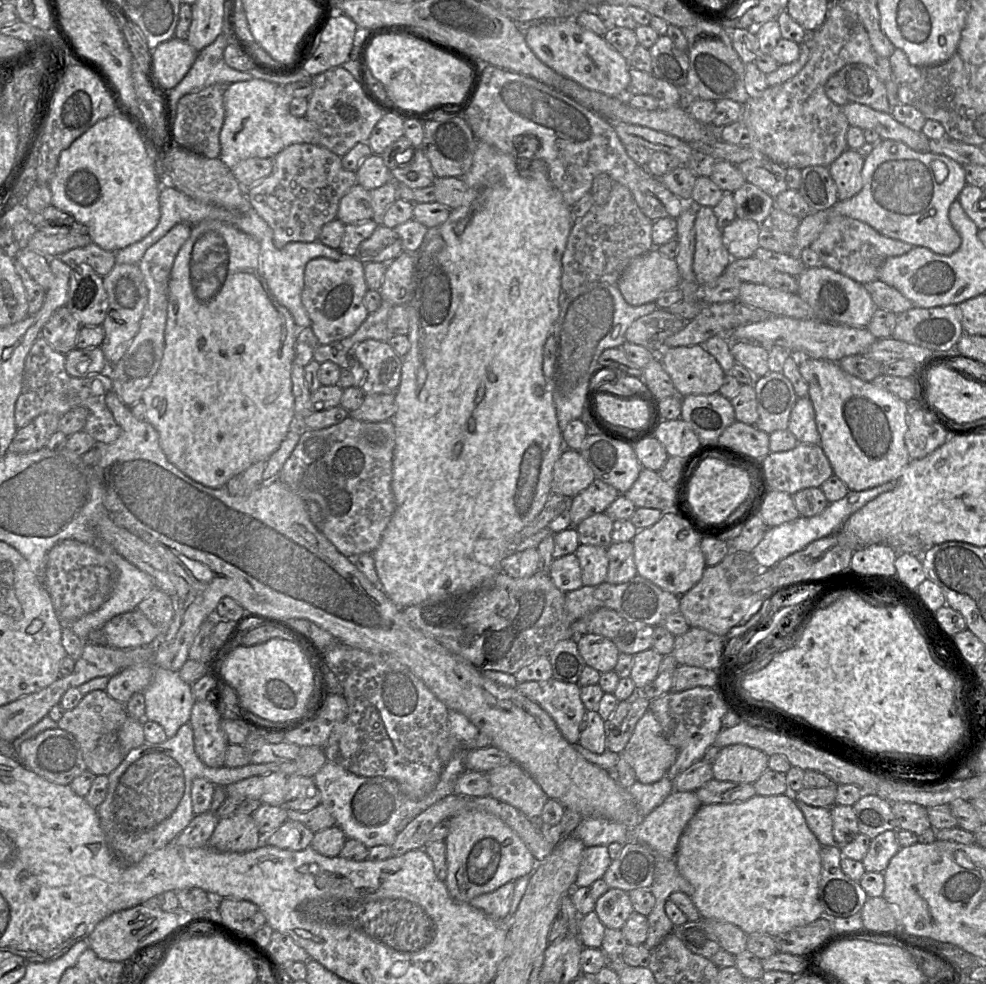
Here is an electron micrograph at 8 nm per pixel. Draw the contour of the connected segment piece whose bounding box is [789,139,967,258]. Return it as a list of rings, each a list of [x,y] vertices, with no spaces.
[[[880,139],[873,146],[869,146],[869,152],[864,158],[862,179],[862,189],[852,198],[838,201],[826,210],[811,212],[801,220],[796,232],[795,246],[789,252],[791,256],[800,258],[801,252],[818,237],[827,222],[838,215],[858,219],[886,237],[909,243],[913,247],[926,247],[936,254],[950,255],[960,247],[961,237],[952,226],[948,212],[950,205],[967,184],[961,164],[942,154],[917,152],[903,142]]]

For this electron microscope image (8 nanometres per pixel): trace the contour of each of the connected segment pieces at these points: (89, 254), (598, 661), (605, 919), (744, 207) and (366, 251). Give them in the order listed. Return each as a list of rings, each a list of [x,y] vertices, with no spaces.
[[[92,242],[89,245],[71,249],[56,257],[72,269],[81,264],[88,265],[101,277],[107,275],[116,264],[115,252],[102,249]]]
[[[587,633],[578,636],[576,644],[586,666],[599,673],[614,669],[620,652],[611,639],[599,634]]]
[[[609,888],[596,900],[594,911],[606,928],[621,929],[634,909],[628,892]]]
[[[747,181],[735,190],[732,195],[736,217],[753,220],[760,225],[769,216],[774,207],[775,198]]]
[[[380,224],[358,247],[356,257],[363,263],[384,262],[388,264],[403,252],[402,240],[395,231]]]

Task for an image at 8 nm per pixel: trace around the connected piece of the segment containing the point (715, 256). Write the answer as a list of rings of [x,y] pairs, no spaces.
[[[696,207],[695,251],[693,271],[699,285],[713,281],[724,273],[732,260],[722,241],[722,232],[712,207]]]

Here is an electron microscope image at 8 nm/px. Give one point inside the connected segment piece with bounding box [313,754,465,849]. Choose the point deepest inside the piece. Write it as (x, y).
(373, 810)

